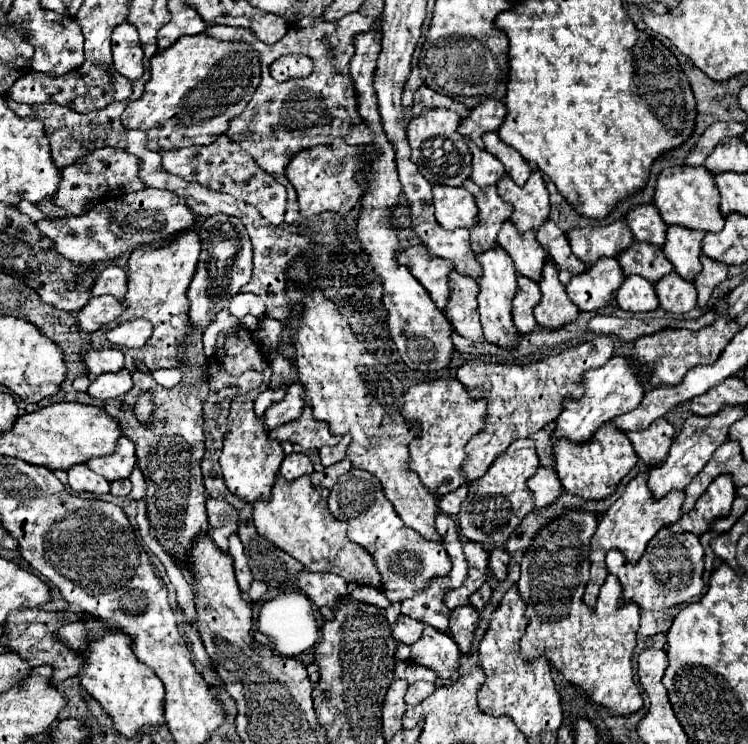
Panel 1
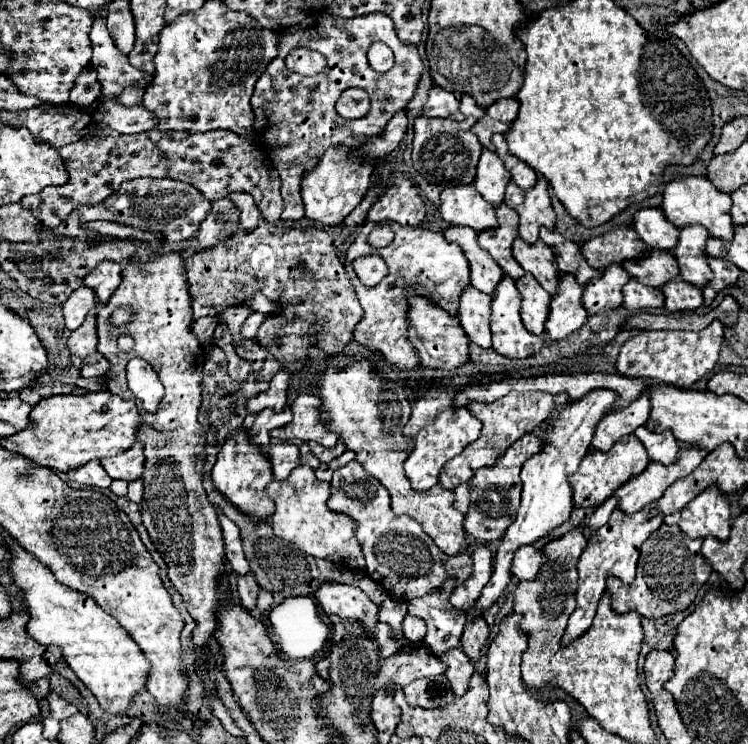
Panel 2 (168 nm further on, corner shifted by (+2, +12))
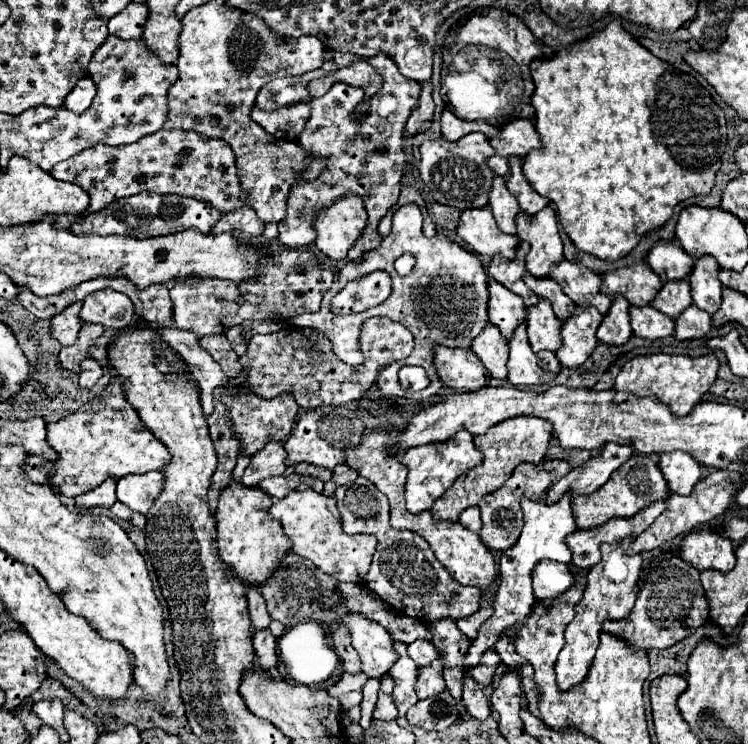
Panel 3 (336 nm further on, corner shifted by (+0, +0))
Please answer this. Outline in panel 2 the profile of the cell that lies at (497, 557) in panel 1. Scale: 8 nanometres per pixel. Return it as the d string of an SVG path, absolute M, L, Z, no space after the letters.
M523 546L515 552L515 558L511 562L511 574L517 580L533 580L541 562L543 562L543 558L541 558L539 548Z

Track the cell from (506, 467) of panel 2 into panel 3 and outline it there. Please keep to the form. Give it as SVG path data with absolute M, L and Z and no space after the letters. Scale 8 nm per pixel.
M545 460L539 466L519 464L517 470L513 472L513 476L497 492L487 494L479 502L479 510L481 510L481 518L483 518L483 528L481 528L479 536L481 536L483 544L487 548L491 548L491 550L507 550L507 548L511 548L519 540L521 528L523 528L523 512L521 512L521 504L519 504L521 496L531 498L531 494L543 494L559 478L563 478L569 472L571 472L571 464L565 464L565 460Z

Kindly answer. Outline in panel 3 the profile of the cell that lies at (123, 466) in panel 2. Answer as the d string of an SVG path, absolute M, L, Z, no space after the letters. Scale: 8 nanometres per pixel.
M147 472L137 476L123 476L117 480L117 500L129 506L133 512L147 514L153 506L153 500L161 494L163 474Z

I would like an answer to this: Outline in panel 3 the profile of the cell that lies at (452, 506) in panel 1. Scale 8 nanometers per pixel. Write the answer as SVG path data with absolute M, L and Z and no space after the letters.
M469 508L461 514L461 524L471 530L471 532L479 532L481 530L481 516L479 516L479 508Z

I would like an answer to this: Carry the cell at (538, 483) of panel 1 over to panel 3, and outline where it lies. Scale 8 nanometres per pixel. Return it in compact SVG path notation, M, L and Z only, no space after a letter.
M563 496L557 504L547 506L543 500L541 502L533 502L529 498L521 498L521 508L523 508L523 516L525 516L525 526L521 532L519 542L505 550L499 562L499 590L495 596L495 612L493 616L481 626L477 638L473 640L467 656L465 656L465 670L471 670L475 666L479 666L479 660L483 656L483 652L491 650L495 646L495 642L509 630L509 628L519 628L523 624L523 620L529 616L529 612L533 610L533 604L537 602L535 594L533 594L533 582L531 582L531 572L535 568L537 562L541 560L555 560L561 564L569 564L571 560L571 552L565 544L565 536L575 532L575 520L573 520L573 512L571 512L571 496Z

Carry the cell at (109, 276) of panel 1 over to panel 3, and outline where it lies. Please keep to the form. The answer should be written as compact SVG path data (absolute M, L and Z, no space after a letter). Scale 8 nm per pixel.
M107 288L85 296L79 318L85 324L101 324L105 328L121 330L133 322L135 312L131 300L125 294Z

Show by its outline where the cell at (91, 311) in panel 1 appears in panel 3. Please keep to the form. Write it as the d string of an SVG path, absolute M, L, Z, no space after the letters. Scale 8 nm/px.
M73 302L67 306L63 312L51 318L51 336L59 340L63 346L71 346L77 340L77 334L81 330L81 320L79 320L79 310L83 302Z

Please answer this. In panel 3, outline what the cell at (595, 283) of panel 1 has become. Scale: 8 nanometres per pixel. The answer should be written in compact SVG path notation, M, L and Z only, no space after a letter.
M615 296L609 314L603 318L597 338L607 346L623 346L631 338L631 320L629 320L629 302L623 296Z

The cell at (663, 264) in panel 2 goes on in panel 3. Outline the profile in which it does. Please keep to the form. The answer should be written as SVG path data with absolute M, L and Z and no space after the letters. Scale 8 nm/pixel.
M679 280L679 282L669 282L661 288L661 292L657 294L657 298L653 300L653 308L657 308L659 312L671 316L673 320L679 318L679 314L689 308L693 304L691 300L691 292L689 292L689 282L687 280Z

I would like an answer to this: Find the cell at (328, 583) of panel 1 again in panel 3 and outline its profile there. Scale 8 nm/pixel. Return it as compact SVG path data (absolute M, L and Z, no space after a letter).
M361 614L345 616L343 624L351 630L353 648L361 656L363 672L369 678L381 680L399 658L399 652L393 648L393 640L387 630Z

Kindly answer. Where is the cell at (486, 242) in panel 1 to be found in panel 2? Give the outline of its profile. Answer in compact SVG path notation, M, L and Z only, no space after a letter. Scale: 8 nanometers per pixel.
M499 204L499 208L495 208L495 216L499 220L499 228L491 228L491 232L479 232L477 242L493 256L505 274L517 280L525 274L511 254L511 244L517 238L519 214L507 204Z

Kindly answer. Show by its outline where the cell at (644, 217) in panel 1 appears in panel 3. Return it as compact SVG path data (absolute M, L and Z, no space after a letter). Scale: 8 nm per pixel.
M657 242L647 256L647 262L653 272L657 272L661 282L687 278L695 264L695 260L673 242Z

